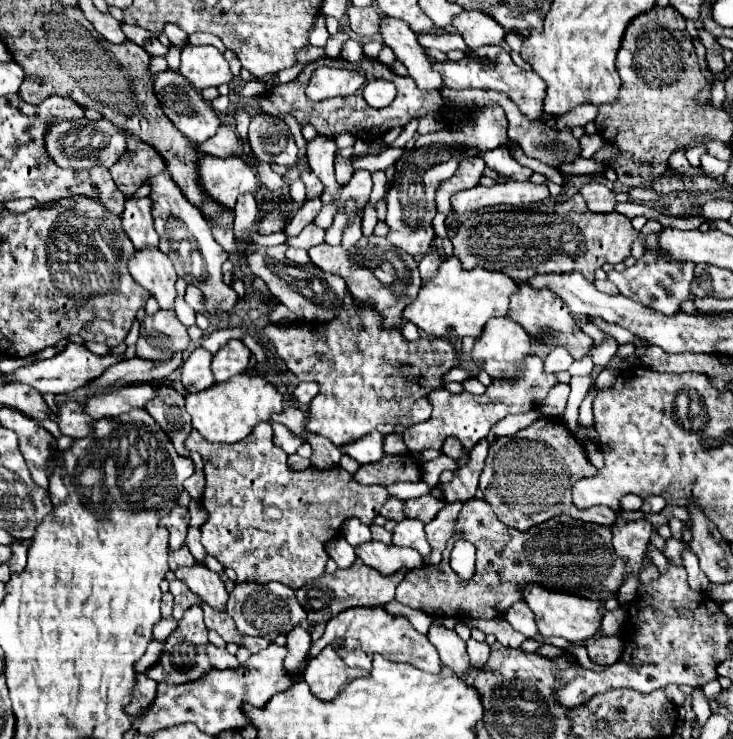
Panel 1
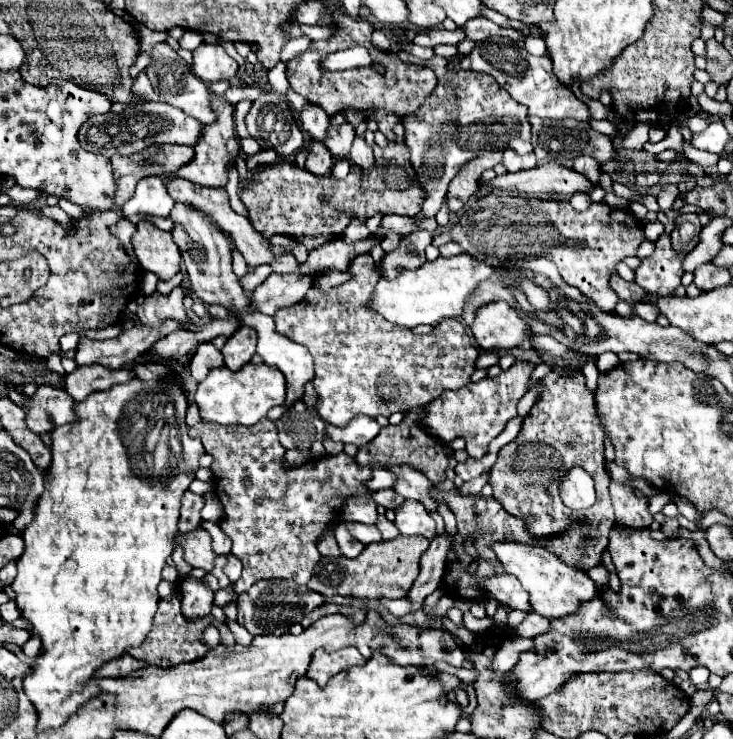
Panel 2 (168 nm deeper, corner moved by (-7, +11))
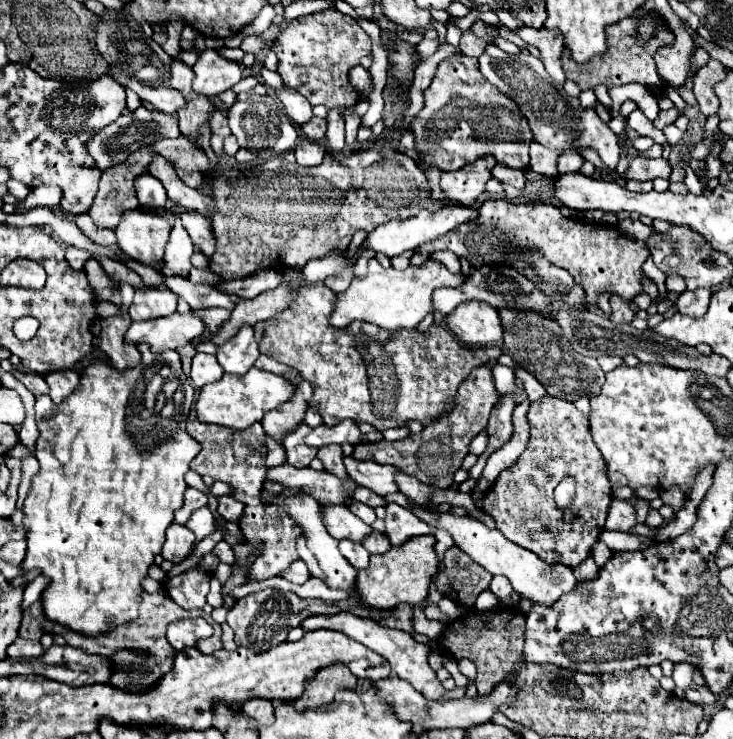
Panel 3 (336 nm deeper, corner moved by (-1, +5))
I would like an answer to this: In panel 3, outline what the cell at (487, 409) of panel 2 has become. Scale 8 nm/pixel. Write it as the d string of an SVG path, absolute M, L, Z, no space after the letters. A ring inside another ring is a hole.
M501 395L499 403L495 405L495 409L491 411L491 419L489 419L489 427L487 427L487 433L489 433L489 445L487 445L487 451L479 457L477 465L471 469L471 477L473 479L479 479L481 477L481 471L485 467L485 461L489 459L491 453L495 453L497 449L501 449L513 435L513 423L511 423L511 413L515 409L515 403L513 403L513 397L509 395Z

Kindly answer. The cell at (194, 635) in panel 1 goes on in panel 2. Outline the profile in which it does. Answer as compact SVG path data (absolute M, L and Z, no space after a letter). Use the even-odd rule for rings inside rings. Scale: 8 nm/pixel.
M183 579L179 583L179 593L183 597L183 615L187 621L195 621L211 615L213 591L199 579Z

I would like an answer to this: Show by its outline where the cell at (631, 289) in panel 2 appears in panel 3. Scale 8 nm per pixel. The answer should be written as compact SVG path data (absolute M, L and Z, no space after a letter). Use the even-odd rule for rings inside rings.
M611 295L611 321L613 323L631 323L635 313L629 309L629 303L619 295Z

